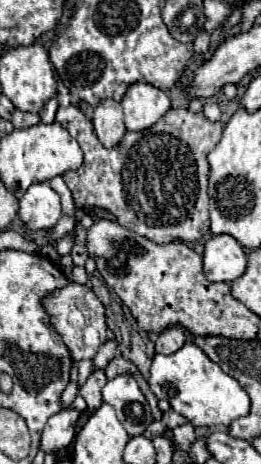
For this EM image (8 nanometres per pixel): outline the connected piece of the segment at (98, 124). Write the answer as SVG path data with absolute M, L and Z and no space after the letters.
M115 100L101 102L93 112L93 126L95 126L95 134L99 136L105 148L117 146L125 134L123 106Z

